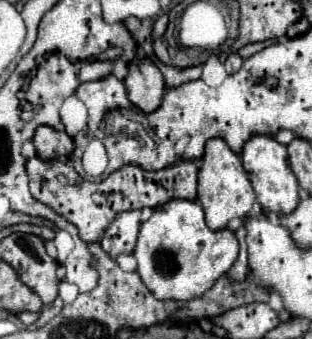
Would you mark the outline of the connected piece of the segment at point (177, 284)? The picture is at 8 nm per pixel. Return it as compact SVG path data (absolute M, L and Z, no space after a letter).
M172 199L156 207L152 217L140 225L134 255L138 259L138 275L156 299L188 301L206 293L234 265L238 241L228 227L212 231L204 223L198 201Z

